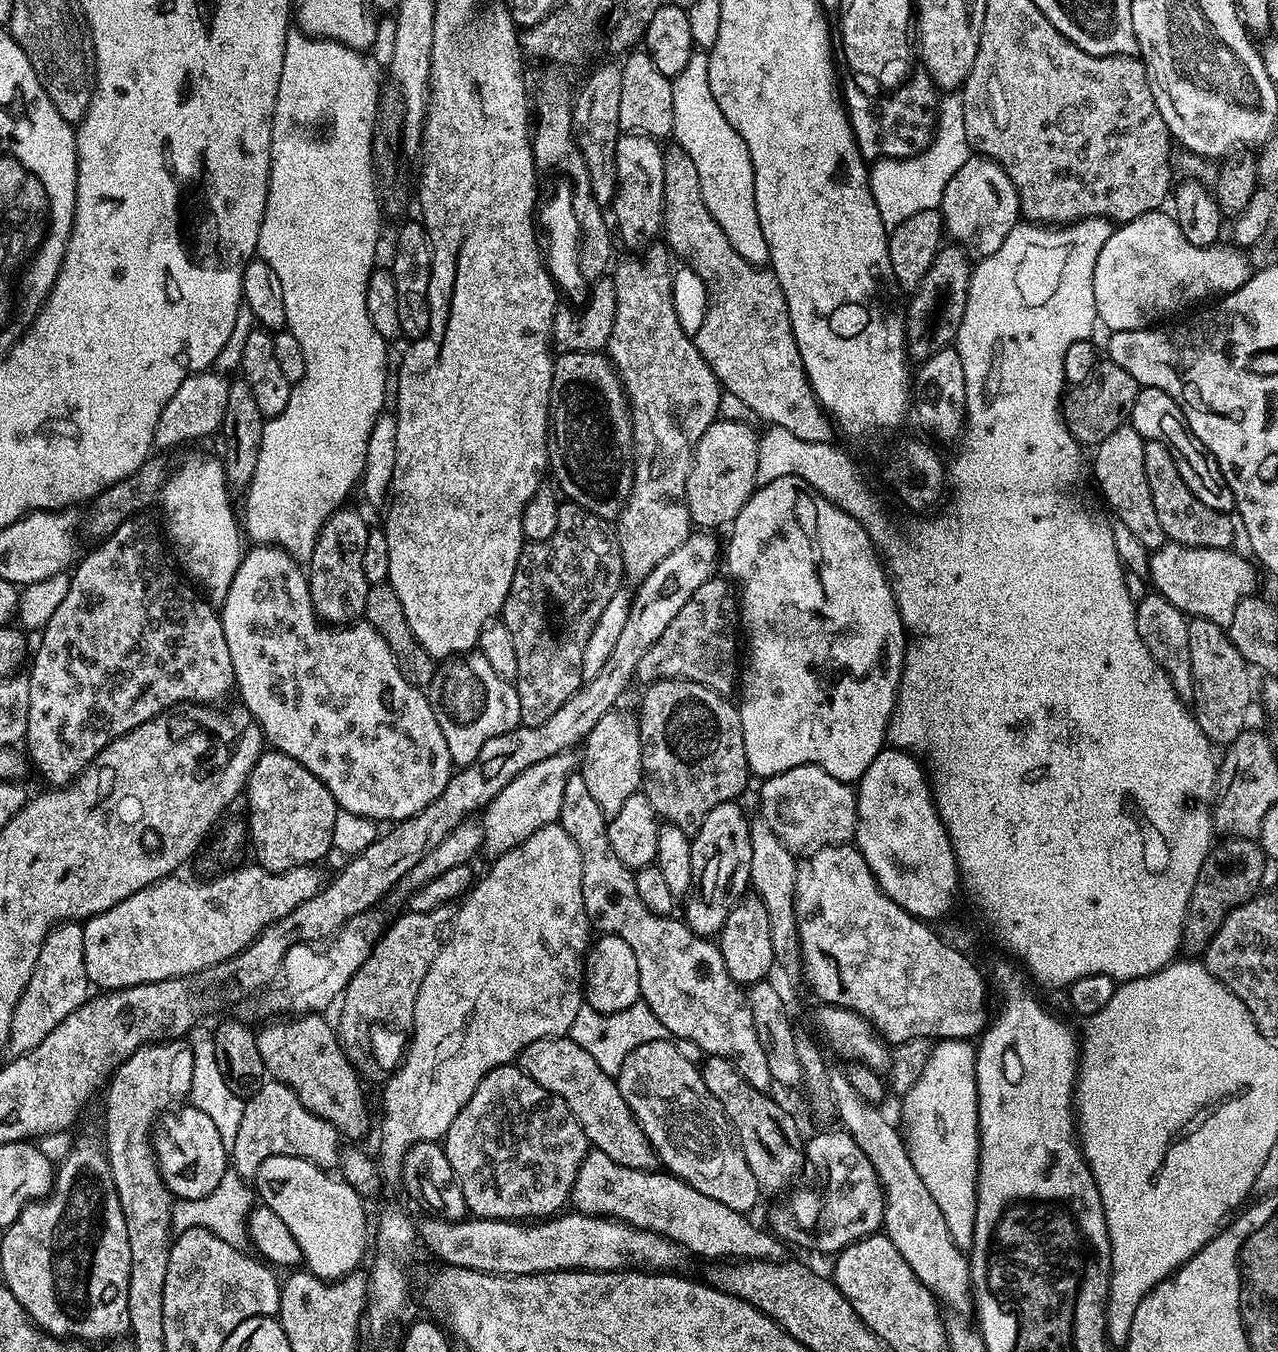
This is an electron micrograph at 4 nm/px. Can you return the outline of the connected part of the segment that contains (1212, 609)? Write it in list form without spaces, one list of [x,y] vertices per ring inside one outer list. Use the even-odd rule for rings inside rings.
[[[1165,542],[1148,557],[1147,579],[1152,580],[1156,587],[1153,589],[1178,606],[1180,612],[1227,626],[1244,597],[1251,597],[1257,591],[1257,569],[1253,561],[1245,556],[1226,548],[1188,548],[1184,544]]]

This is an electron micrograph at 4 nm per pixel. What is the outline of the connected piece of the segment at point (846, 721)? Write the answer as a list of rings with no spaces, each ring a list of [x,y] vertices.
[[[786,476],[782,478],[774,478],[767,484],[757,487],[752,493],[752,497],[746,502],[746,506],[742,506],[742,510],[737,514],[735,520],[730,525],[732,537],[728,540],[728,572],[727,575],[734,581],[735,587],[738,589],[738,616],[744,619],[744,628],[742,624],[742,632],[748,635],[748,673],[743,673],[742,688],[744,684],[744,693],[738,699],[738,707],[740,710],[740,721],[742,722],[742,734],[746,742],[746,762],[748,763],[749,773],[753,777],[767,778],[777,776],[786,770],[790,770],[794,766],[802,766],[803,764],[817,764],[822,770],[826,770],[826,774],[830,774],[834,778],[845,782],[859,781],[860,775],[863,774],[870,766],[870,762],[874,762],[874,758],[885,747],[886,737],[888,735],[888,723],[892,721],[892,713],[896,711],[896,697],[900,694],[900,676],[904,672],[904,650],[906,647],[906,629],[900,611],[896,605],[896,599],[892,593],[892,585],[890,577],[886,571],[885,565],[882,563],[882,557],[872,539],[869,538],[867,530],[861,526],[860,521],[856,520],[846,510],[842,510],[839,504],[832,504],[818,490],[814,490],[814,486],[810,486],[810,482],[806,482],[797,476]]]

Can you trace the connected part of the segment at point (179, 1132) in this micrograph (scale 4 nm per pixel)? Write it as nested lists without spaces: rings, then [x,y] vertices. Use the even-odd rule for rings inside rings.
[[[191,1106],[177,1107],[159,1121],[154,1132],[154,1147],[164,1184],[173,1197],[182,1200],[206,1198],[206,1194],[210,1194],[210,1190],[214,1190],[214,1186],[218,1186],[230,1171],[230,1152],[218,1135],[214,1122],[210,1122],[202,1110]]]

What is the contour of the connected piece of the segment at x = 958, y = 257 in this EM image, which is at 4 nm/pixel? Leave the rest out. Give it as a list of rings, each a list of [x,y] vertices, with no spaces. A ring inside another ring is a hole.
[[[945,243],[930,270],[926,270],[920,287],[911,293],[912,300],[910,296],[906,304],[906,347],[913,361],[930,358],[955,341],[958,326],[962,326],[962,314],[966,314],[973,267],[973,261],[959,244]]]

